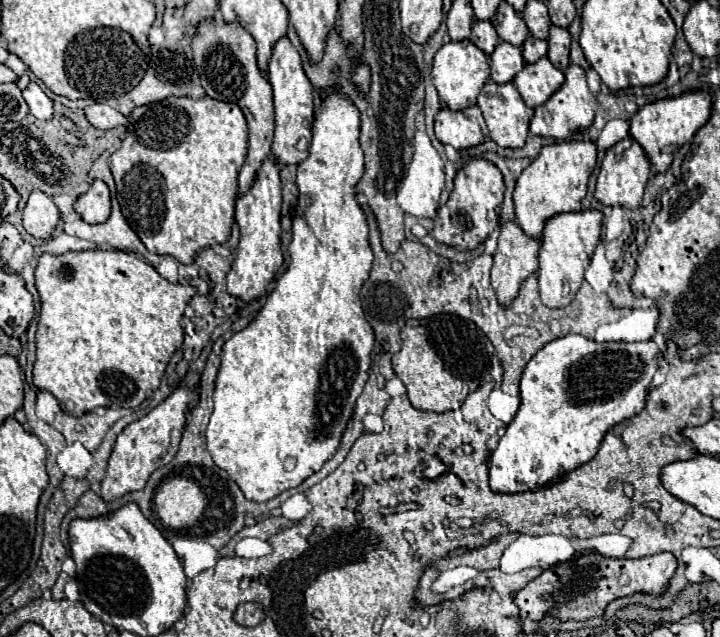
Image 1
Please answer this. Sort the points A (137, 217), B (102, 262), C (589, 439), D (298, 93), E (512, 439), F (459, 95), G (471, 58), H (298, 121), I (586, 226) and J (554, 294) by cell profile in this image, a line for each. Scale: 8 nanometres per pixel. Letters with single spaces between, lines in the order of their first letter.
A
B
C E
D H
F G
I J

